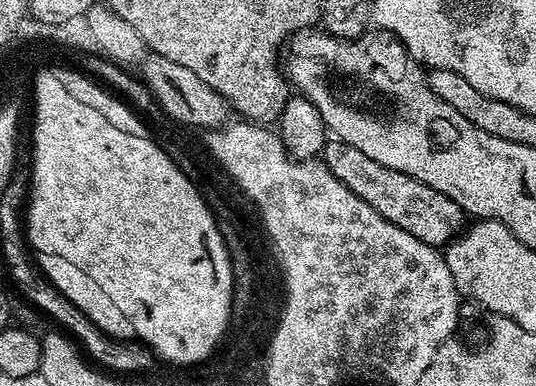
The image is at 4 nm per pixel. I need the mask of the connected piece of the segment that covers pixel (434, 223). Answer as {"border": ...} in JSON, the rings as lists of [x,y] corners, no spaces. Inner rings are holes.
{"border":[[[339,140],[325,141],[322,160],[330,172],[338,176],[354,196],[366,200],[378,216],[386,216],[390,224],[398,224],[402,232],[418,236],[418,240],[428,246],[444,248],[465,229],[465,212],[457,202],[450,200],[450,196],[442,196],[438,188],[430,188],[430,184],[422,184],[422,180],[406,176],[406,172],[394,172],[394,168],[386,168],[386,164],[378,164],[378,160],[370,160],[370,156],[366,156],[366,152],[358,152],[358,148]]]}

